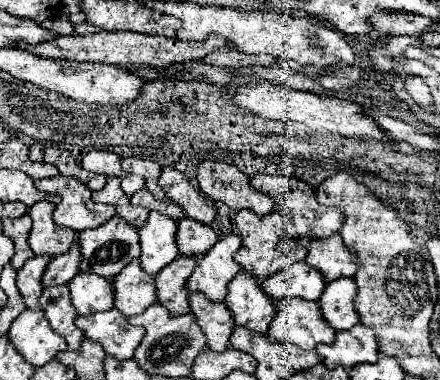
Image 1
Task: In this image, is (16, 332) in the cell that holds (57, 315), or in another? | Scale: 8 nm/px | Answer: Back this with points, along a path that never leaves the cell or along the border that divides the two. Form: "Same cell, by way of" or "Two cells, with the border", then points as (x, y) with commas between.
Two cells, with the border (40, 309), (43, 310), (52, 331), (63, 336), (68, 349)

